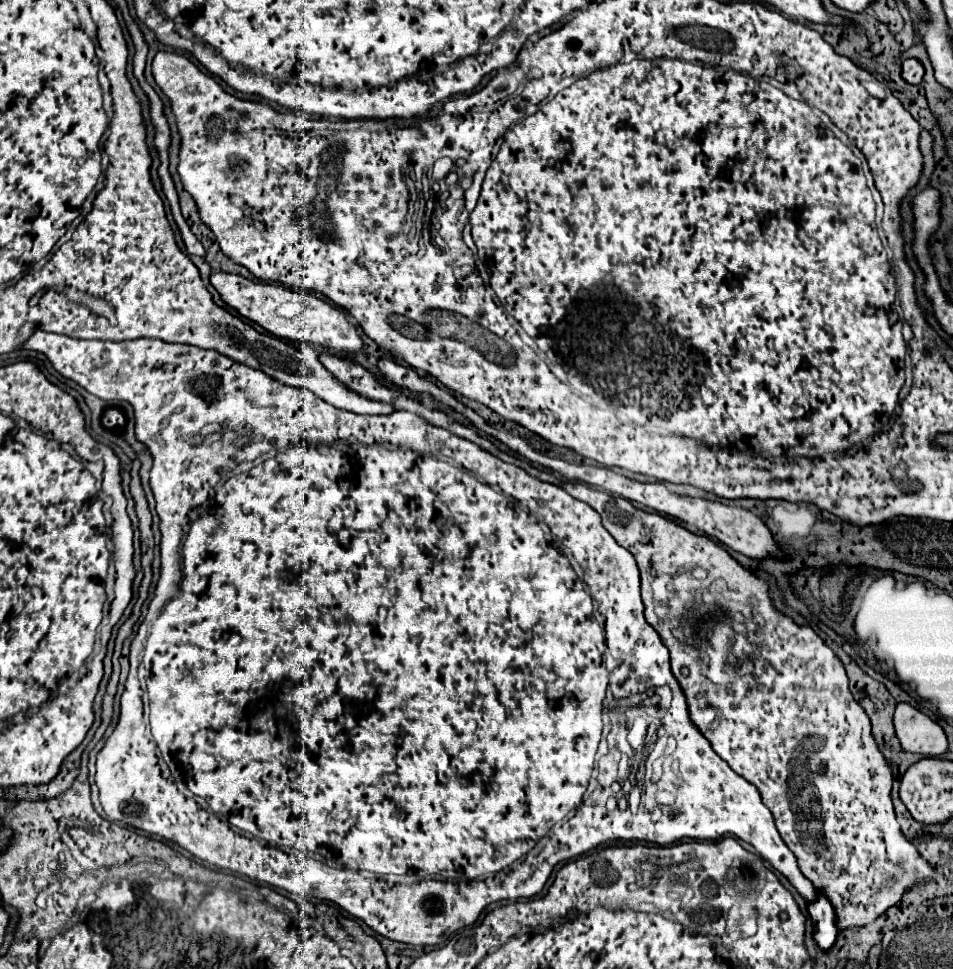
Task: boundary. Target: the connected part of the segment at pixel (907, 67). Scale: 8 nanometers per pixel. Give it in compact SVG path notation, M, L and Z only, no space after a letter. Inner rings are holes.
M906 58L902 64L902 78L910 84L920 84L924 76L924 66L916 58Z

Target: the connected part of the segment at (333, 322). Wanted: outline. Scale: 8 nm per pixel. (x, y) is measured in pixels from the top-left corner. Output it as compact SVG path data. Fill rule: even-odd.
M216 272L214 276L210 276L210 282L228 306L232 306L244 318L256 322L258 326L262 326L264 330L268 330L270 334L282 340L314 344L314 346L322 346L334 352L350 352L350 354L362 348L362 340L356 328L348 322L346 312L320 300L312 292L288 290L284 286L274 286L274 284L256 284L244 276L226 274L226 272ZM290 302L292 306L288 308ZM288 310L292 312L292 318Z

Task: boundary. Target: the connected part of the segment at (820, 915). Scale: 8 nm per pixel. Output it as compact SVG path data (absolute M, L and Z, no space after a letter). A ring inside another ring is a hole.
M816 890L816 900L812 900L812 904L808 904L808 912L810 912L810 918L814 922L816 944L820 948L828 950L834 944L836 934L838 934L836 912L834 912L830 900L820 890Z

